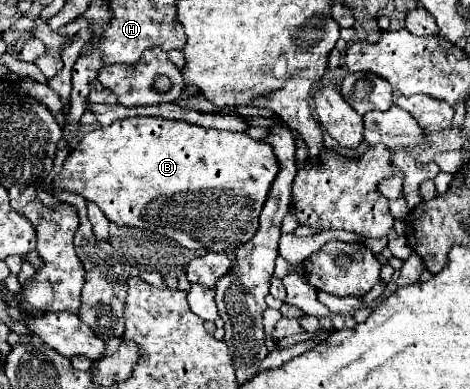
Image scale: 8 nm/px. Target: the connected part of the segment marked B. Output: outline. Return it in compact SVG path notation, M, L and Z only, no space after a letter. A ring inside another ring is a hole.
M133 117L119 119L109 127L87 133L63 167L65 181L55 183L53 189L59 191L65 183L65 189L83 195L87 201L95 201L105 217L113 221L109 231L111 245L119 249L133 267L139 271L157 271L167 277L179 277L185 273L191 259L205 255L207 251L229 253L253 239L263 203L267 201L267 191L277 173L279 161L273 147L265 141L251 139L247 133L205 129L161 117Z

